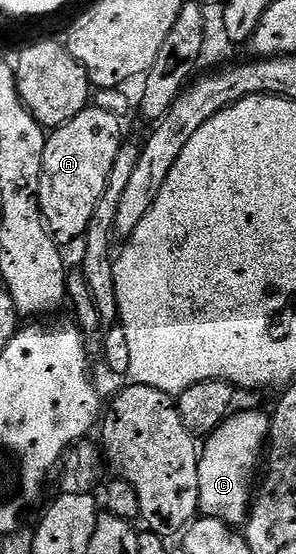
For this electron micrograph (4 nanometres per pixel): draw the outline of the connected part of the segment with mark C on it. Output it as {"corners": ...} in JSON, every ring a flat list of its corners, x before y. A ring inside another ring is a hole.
{"corners":[[239,410,206,439,199,456,200,513,204,517,221,519,232,526,245,524,253,498,254,470,260,456,262,459,271,422,267,412]]}

